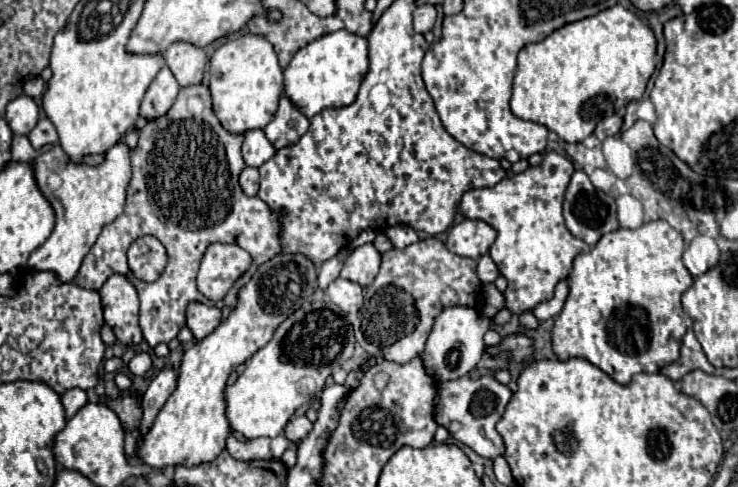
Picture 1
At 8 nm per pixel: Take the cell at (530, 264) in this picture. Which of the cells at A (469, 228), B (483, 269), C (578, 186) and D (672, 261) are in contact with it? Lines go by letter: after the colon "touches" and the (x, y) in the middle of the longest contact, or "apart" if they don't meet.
A: touches (487, 224)
B: touches (495, 263)
C: touches (564, 218)
D: touches (573, 261)

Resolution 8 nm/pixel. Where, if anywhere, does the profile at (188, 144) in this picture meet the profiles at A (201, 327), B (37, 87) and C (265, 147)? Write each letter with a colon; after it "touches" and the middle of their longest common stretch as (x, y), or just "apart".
A: touches (194, 302)
B: apart
C: touches (241, 151)

